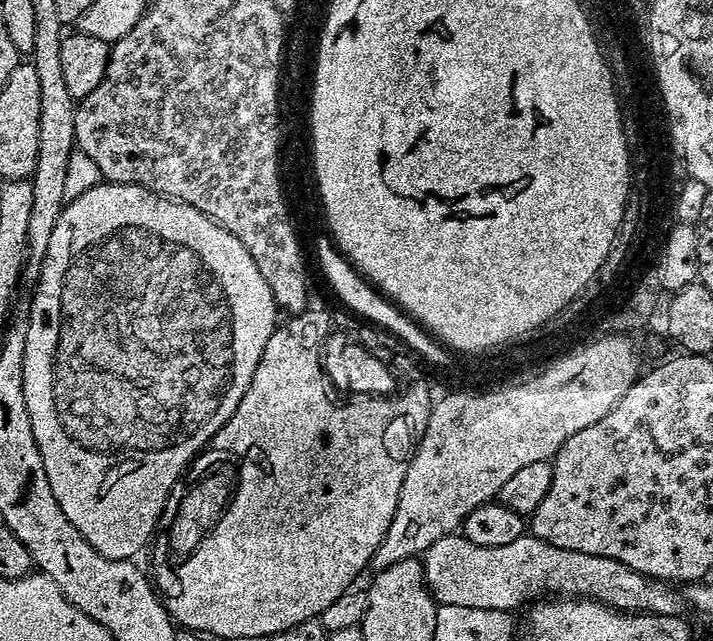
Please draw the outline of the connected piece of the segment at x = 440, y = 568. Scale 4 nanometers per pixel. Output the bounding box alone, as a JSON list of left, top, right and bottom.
[422,534,686,616]

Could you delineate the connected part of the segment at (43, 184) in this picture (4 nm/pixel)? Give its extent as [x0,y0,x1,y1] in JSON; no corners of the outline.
[21,48,76,287]

